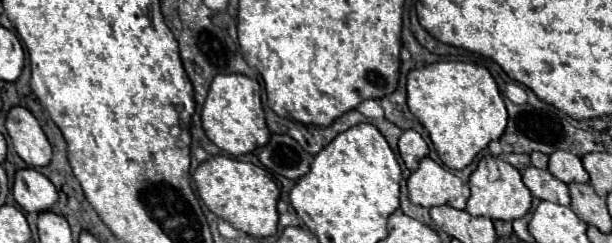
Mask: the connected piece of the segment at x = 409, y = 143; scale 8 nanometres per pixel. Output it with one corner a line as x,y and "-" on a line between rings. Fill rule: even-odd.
405,130
405,132
401,134
401,138
399,138
399,154
401,154
405,166
407,166
411,172
415,172
415,170
419,168
419,162
427,156
427,152
429,152
429,148
427,148
427,144
425,144
425,140
421,138
419,132
415,132
415,130

